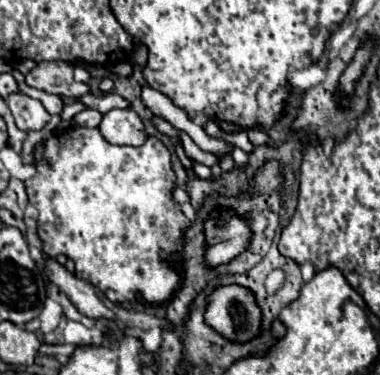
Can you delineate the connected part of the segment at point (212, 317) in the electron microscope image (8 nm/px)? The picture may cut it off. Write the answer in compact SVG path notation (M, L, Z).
M220 286L210 294L206 322L228 340L248 342L258 336L262 316L250 290Z

